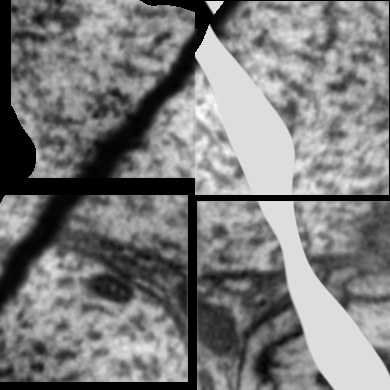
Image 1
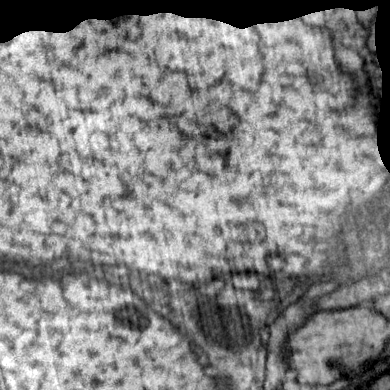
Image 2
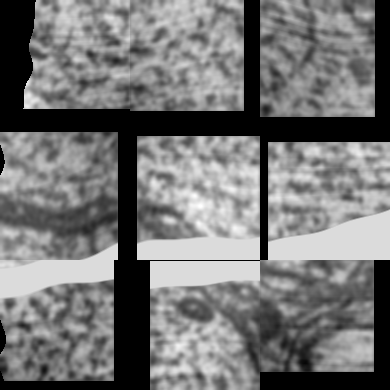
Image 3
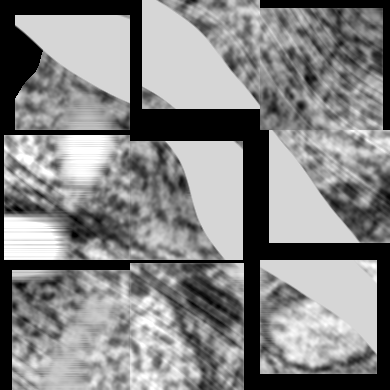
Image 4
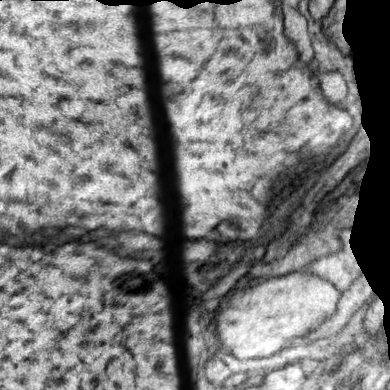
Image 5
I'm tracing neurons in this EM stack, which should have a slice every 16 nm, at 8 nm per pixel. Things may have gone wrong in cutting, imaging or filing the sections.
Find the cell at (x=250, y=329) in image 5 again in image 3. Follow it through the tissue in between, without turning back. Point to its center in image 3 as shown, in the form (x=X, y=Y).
(x=356, y=359)

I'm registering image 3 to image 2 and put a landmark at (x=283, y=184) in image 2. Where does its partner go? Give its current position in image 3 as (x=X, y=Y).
(x=348, y=178)

